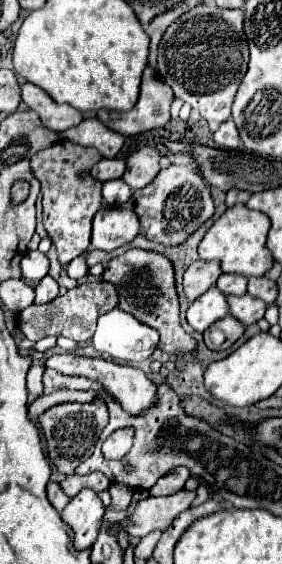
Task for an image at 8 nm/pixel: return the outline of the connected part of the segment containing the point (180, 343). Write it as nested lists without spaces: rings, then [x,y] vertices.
[[[127,250],[123,256],[113,258],[103,272],[103,280],[119,286],[119,308],[137,314],[141,322],[149,324],[161,334],[159,348],[169,354],[189,354],[197,350],[197,340],[189,336],[179,324],[179,298],[175,292],[173,264],[157,254],[145,250]]]

